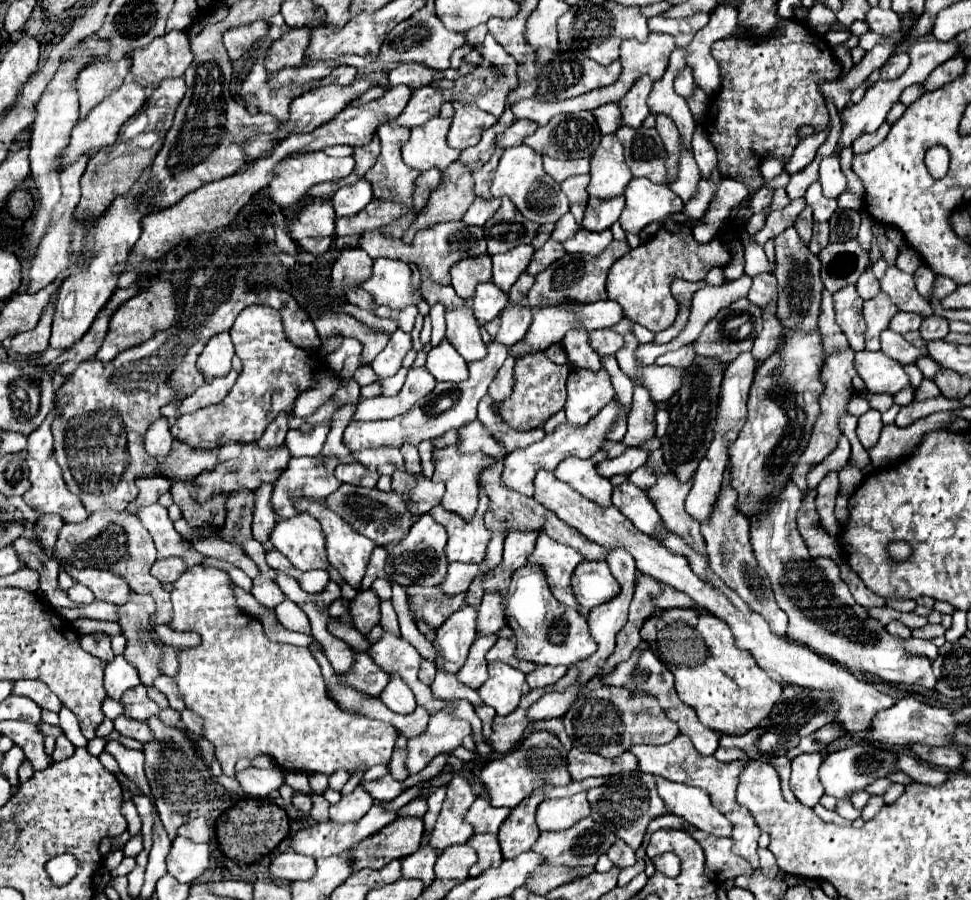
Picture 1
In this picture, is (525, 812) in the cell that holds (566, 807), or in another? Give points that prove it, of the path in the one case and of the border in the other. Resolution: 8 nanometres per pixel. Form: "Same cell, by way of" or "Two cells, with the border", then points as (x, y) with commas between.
Two cells, with the border (540, 831), (535, 820), (535, 812), (537, 811), (537, 806), (543, 800), (564, 798), (574, 796), (579, 792), (587, 792)

